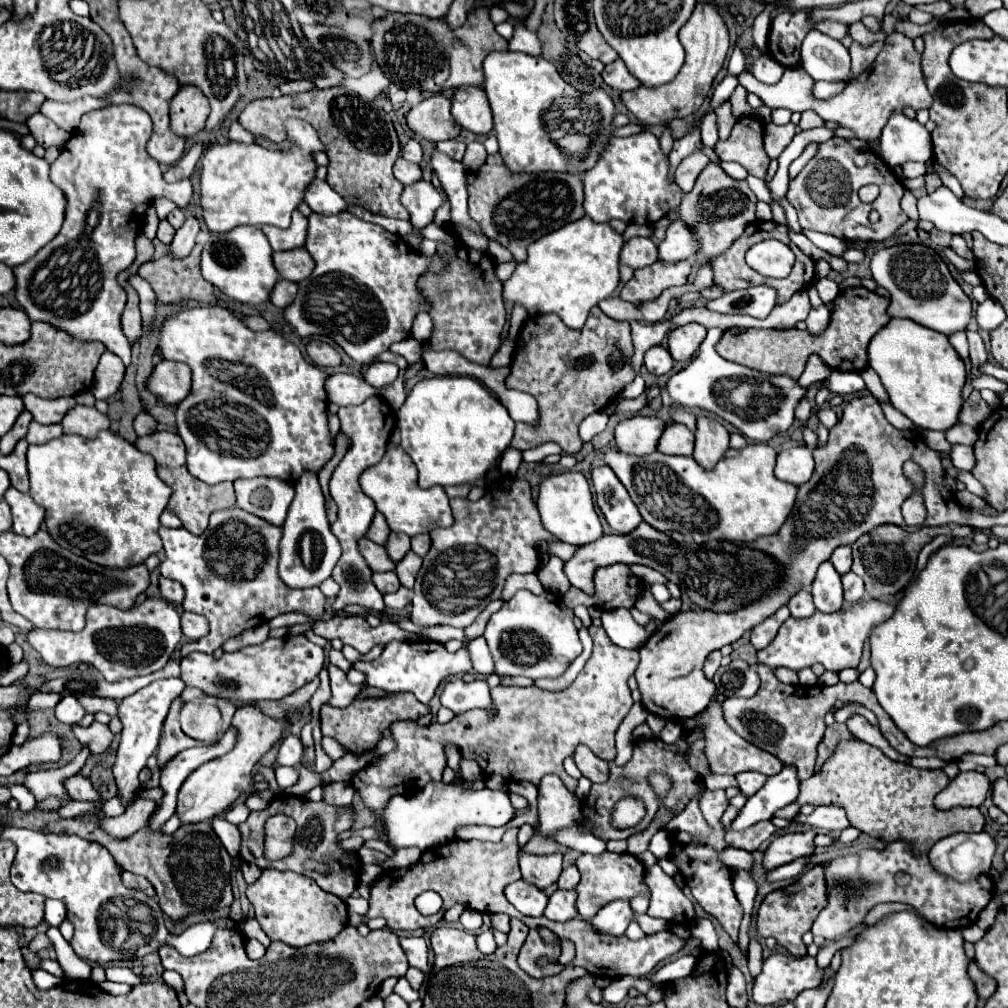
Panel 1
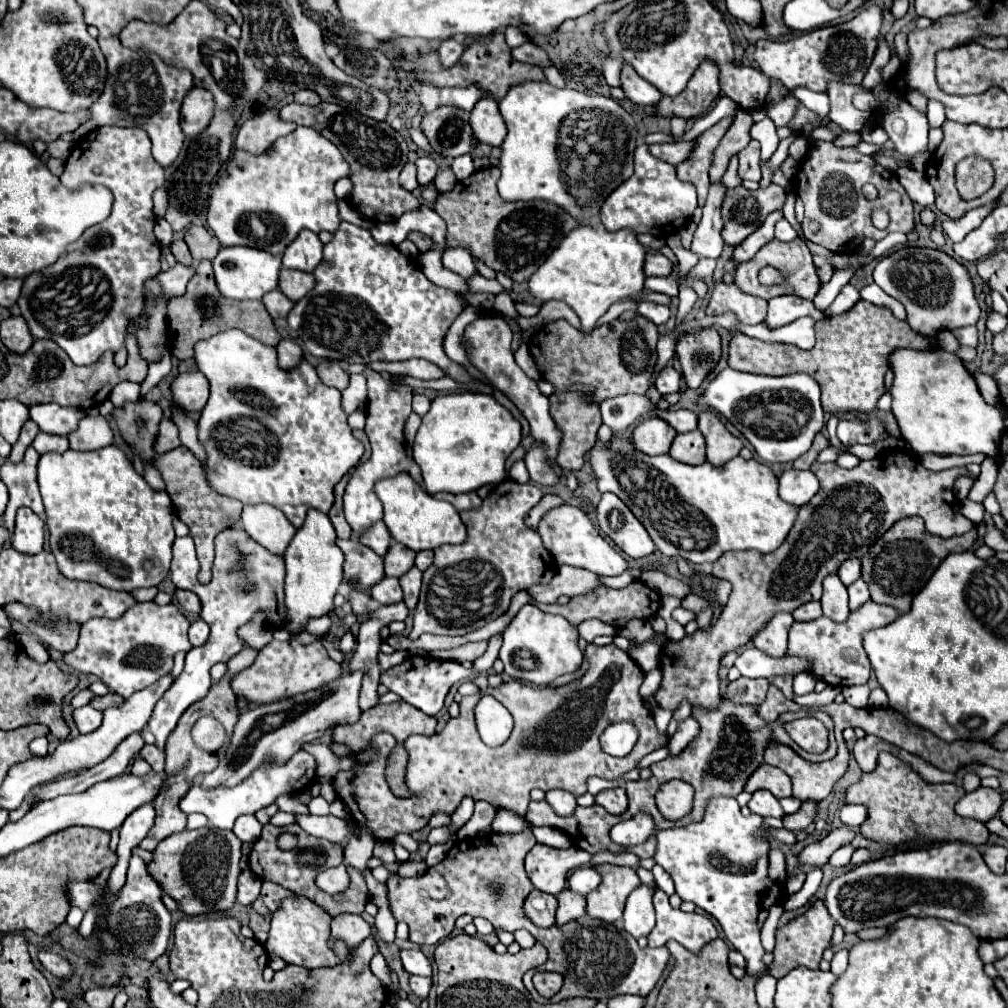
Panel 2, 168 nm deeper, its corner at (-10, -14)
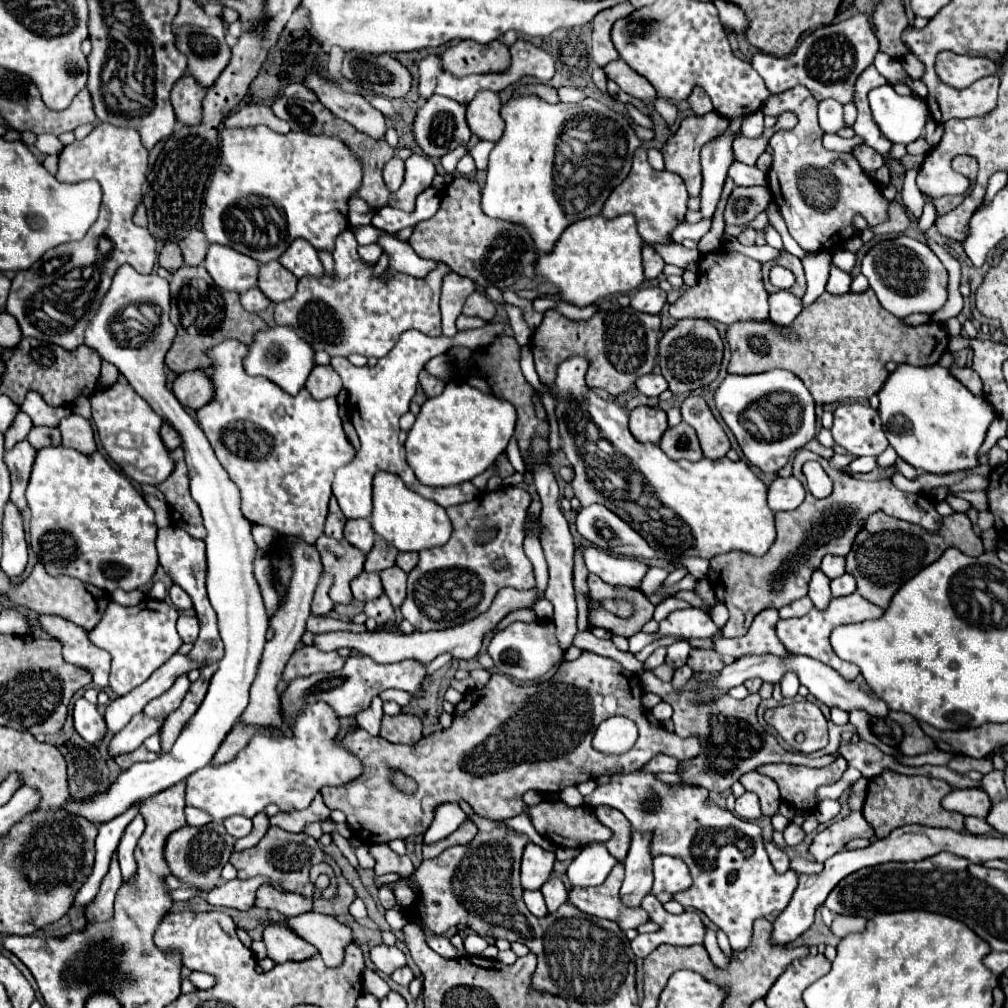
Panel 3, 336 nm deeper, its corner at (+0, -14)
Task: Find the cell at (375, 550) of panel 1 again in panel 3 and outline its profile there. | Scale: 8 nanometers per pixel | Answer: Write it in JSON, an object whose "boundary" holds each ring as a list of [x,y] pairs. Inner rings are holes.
{"boundary":[[[319,536],[315,542],[317,550],[321,552],[323,568],[327,574],[333,576],[333,584],[329,590],[329,596],[335,604],[351,604],[351,580],[357,578],[363,572],[365,554],[351,546],[345,540],[335,540],[329,536]]]}

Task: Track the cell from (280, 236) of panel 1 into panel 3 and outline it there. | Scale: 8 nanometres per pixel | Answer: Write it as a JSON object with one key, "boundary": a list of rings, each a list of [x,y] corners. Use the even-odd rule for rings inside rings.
{"boundary":[[[305,238],[293,240],[291,246],[279,258],[279,262],[287,270],[291,270],[297,278],[321,276],[323,274],[323,266],[321,266],[321,260],[317,256],[317,250]]]}

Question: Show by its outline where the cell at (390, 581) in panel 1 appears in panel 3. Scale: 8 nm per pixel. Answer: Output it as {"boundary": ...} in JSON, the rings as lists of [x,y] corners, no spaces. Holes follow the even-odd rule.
{"boundary":[[[363,572],[351,582],[351,590],[353,590],[353,596],[357,600],[369,602],[369,600],[375,600],[375,598],[379,598],[383,594],[383,584],[381,584],[379,574]]]}

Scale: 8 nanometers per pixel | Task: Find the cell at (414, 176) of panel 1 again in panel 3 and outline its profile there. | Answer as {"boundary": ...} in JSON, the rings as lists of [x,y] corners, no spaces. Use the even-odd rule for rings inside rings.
{"boundary":[[[393,156],[393,158],[385,164],[385,168],[383,168],[383,180],[385,180],[385,184],[387,184],[387,188],[389,188],[391,192],[395,192],[395,190],[401,186],[403,174],[405,174],[403,160],[397,158],[397,156]]]}

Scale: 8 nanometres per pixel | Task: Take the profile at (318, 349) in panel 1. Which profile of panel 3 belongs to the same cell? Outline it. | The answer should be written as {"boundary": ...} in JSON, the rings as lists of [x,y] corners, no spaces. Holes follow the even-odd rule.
{"boundary":[[[321,364],[313,366],[313,370],[311,370],[309,378],[307,378],[305,388],[311,392],[311,396],[315,400],[337,396],[343,390],[339,374],[331,366],[321,366]]]}

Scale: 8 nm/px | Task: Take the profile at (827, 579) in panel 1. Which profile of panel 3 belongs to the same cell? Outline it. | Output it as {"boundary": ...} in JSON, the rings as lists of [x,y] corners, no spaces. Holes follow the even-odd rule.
{"boundary":[[[821,570],[813,572],[813,578],[809,582],[809,598],[813,600],[813,604],[815,604],[817,610],[825,610],[829,606],[829,602],[831,602],[829,582],[831,580]]]}

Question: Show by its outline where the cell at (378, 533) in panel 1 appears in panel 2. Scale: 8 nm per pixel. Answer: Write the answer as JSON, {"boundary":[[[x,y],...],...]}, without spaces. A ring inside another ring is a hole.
{"boundary":[[[375,522],[373,526],[369,526],[369,528],[359,536],[359,540],[361,540],[365,546],[373,548],[379,556],[385,556],[387,550],[389,550],[389,544],[391,544],[391,534],[389,534],[385,522]]]}

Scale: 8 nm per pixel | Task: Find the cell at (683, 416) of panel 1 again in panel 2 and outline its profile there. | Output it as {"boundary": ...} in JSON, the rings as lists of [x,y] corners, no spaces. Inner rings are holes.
{"boundary":[[[659,410],[663,420],[667,420],[677,432],[689,432],[697,428],[697,414],[693,410]]]}

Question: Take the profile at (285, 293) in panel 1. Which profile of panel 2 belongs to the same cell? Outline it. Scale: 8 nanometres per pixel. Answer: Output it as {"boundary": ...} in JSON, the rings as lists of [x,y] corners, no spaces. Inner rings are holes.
{"boundary":[[[279,290],[267,292],[267,296],[263,296],[263,304],[265,304],[267,312],[271,314],[271,318],[285,318],[289,314],[289,310],[293,308],[293,302]]]}

